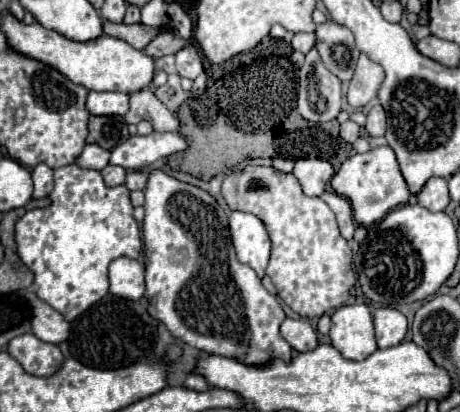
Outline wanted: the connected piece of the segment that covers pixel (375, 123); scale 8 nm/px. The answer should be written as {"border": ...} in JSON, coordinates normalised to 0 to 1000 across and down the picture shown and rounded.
{"border":[[[815,252],[802,267],[793,316],[802,320],[802,330],[833,330],[837,325],[837,272],[833,272],[833,262],[824,252]]]}

